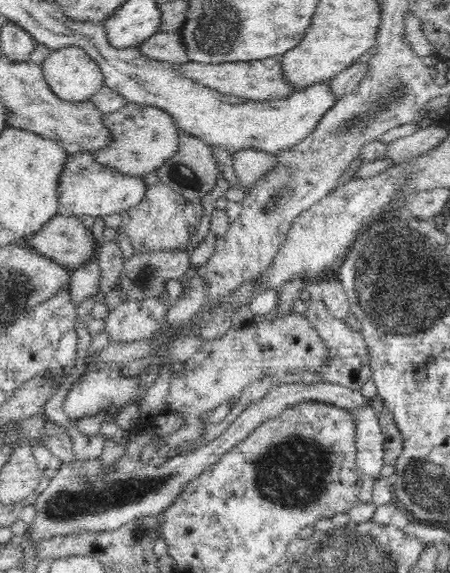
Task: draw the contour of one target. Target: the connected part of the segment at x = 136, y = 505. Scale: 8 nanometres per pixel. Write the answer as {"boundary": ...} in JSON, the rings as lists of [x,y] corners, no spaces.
{"boundary":[[[327,381],[316,384],[281,384],[269,390],[263,399],[249,405],[215,440],[188,453],[167,459],[159,467],[139,460],[139,431],[135,427],[130,431],[131,443],[125,445],[124,455],[112,466],[103,466],[99,458],[85,461],[75,459],[64,463],[55,477],[50,478],[49,485],[33,502],[36,516],[30,527],[31,541],[35,544],[43,539],[61,535],[65,537],[83,531],[115,531],[129,521],[135,522],[141,517],[157,513],[161,515],[165,509],[171,507],[177,495],[181,495],[181,491],[191,483],[191,479],[197,479],[205,469],[213,467],[215,462],[237,443],[241,443],[253,429],[281,415],[285,409],[306,401],[322,401],[349,411],[370,406],[369,399],[361,390]]]}

